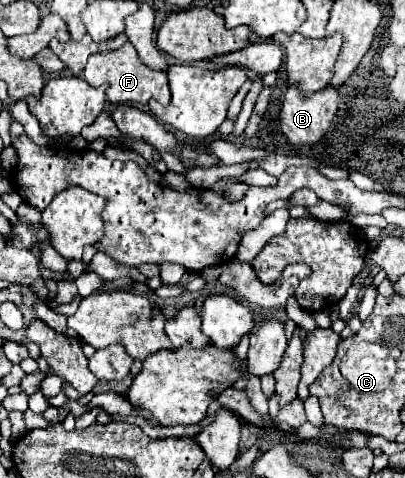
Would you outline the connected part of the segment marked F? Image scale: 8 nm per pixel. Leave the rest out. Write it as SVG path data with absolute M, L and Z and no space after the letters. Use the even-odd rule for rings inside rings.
M124 43L120 49L110 53L90 55L82 77L90 85L108 85L106 101L112 105L124 105L124 103L146 105L150 99L156 99L164 107L170 103L170 87L168 87L166 71L152 71L150 67L144 67L136 55L136 49L130 43Z

